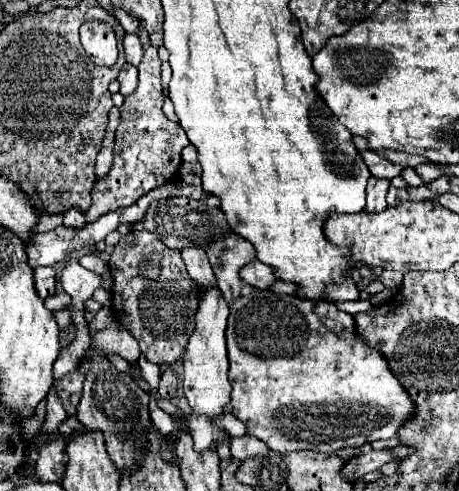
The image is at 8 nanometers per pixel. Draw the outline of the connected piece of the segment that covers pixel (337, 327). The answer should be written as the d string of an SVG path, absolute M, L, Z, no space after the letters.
M228 235L208 247L208 259L218 279L228 307L228 359L232 383L234 415L246 425L246 433L262 439L276 453L302 449L334 453L346 447L360 447L366 441L392 439L398 427L412 415L414 403L392 375L386 359L364 345L354 333L354 317L336 309L324 299L300 299L298 295L278 295L256 289L240 279L240 267L256 259L252 243L238 235Z

